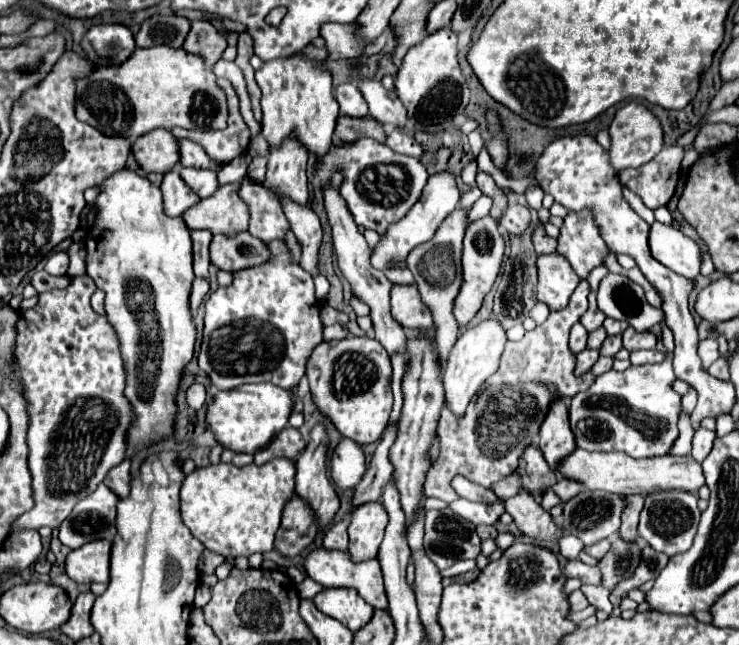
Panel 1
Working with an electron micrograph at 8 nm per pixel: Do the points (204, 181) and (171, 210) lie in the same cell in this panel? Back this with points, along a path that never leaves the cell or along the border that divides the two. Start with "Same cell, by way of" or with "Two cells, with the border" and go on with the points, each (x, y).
Two cells, with the border (179, 166), (178, 172), (180, 173), (182, 180), (184, 180), (184, 182), (196, 194), (198, 194), (198, 196), (201, 199)

